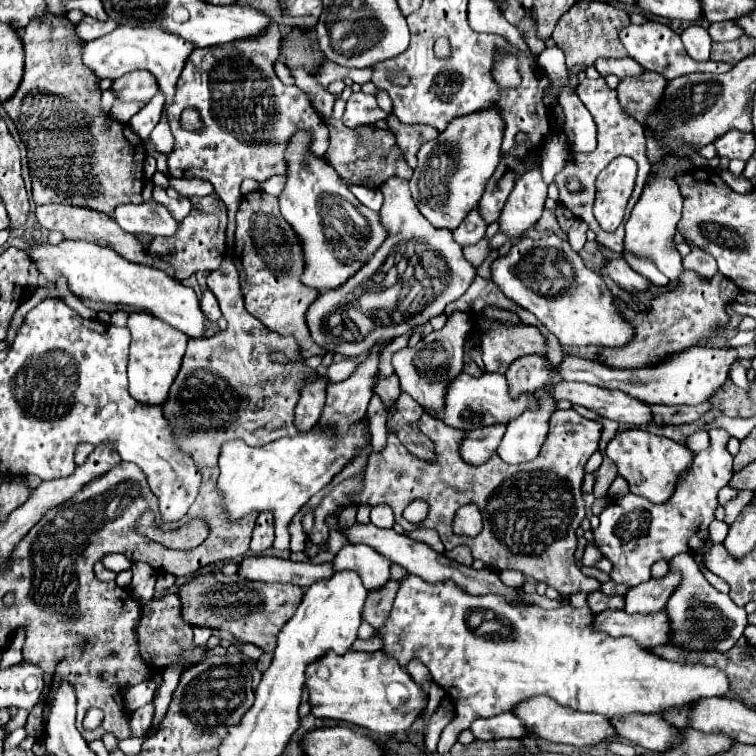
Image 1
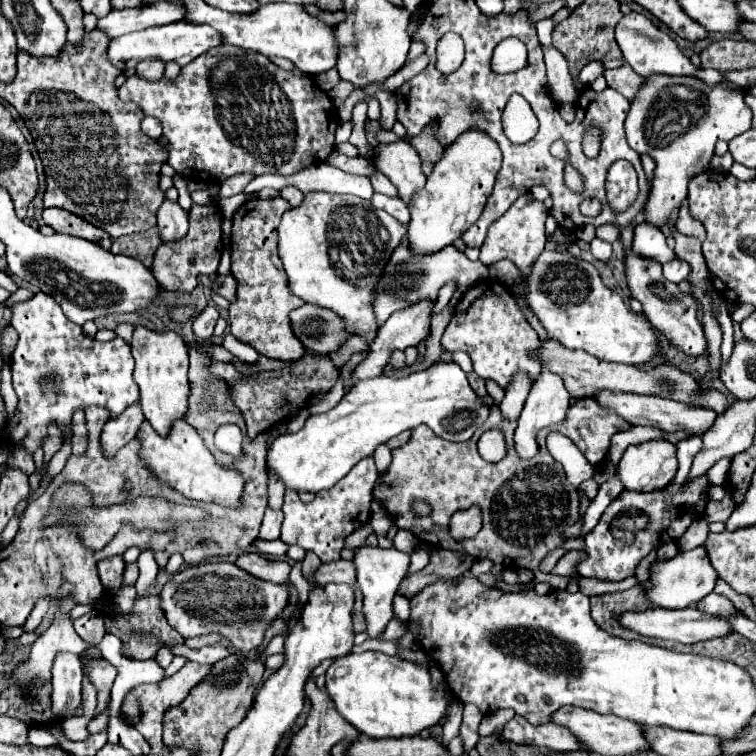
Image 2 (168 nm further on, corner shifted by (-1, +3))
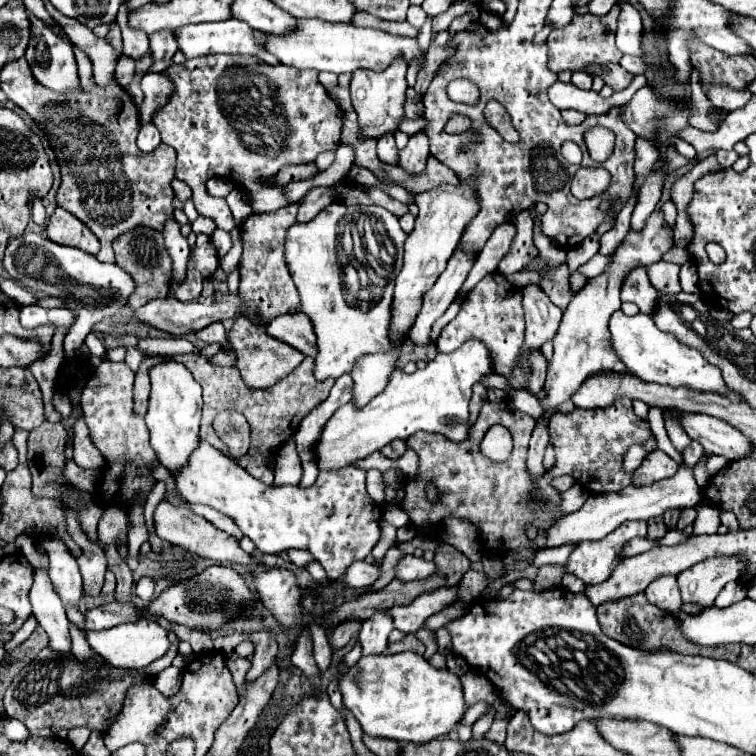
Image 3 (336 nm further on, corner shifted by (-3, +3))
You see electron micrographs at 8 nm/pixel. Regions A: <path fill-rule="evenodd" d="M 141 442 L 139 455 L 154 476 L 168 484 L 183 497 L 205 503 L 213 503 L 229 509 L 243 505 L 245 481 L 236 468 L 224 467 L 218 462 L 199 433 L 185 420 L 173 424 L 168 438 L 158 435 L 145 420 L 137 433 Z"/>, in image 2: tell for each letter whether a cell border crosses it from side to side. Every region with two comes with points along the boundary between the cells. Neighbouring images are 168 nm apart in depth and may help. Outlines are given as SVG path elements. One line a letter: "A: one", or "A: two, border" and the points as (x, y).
A: one

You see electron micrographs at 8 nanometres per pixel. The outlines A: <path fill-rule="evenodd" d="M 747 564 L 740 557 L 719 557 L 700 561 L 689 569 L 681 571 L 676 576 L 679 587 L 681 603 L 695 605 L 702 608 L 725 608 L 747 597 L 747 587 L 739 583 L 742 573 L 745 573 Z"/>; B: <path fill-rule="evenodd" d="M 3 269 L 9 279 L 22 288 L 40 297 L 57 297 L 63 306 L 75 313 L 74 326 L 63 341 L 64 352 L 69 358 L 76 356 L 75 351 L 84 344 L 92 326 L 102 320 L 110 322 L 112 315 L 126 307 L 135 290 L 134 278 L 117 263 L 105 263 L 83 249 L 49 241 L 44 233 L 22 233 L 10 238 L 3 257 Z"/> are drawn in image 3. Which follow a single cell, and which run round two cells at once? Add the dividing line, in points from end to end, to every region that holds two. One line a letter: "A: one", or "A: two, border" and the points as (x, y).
A: two, border (738, 580), (730, 581), (718, 593), (713, 601), (714, 605)
B: one

